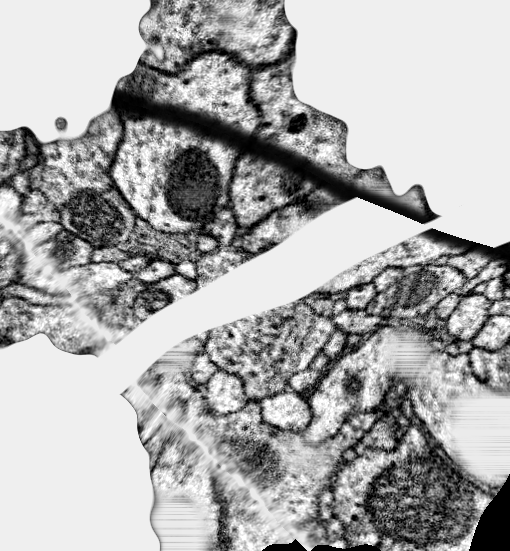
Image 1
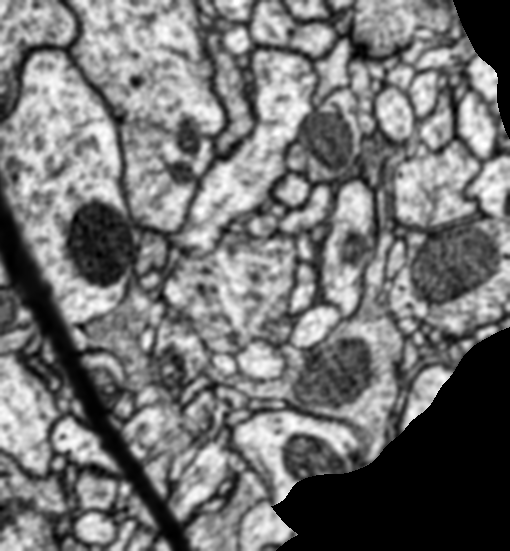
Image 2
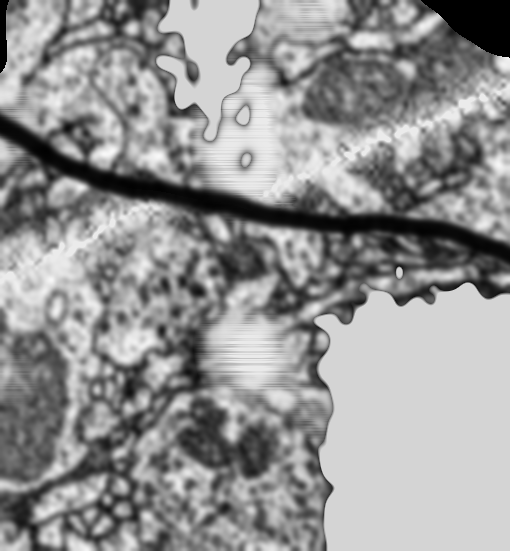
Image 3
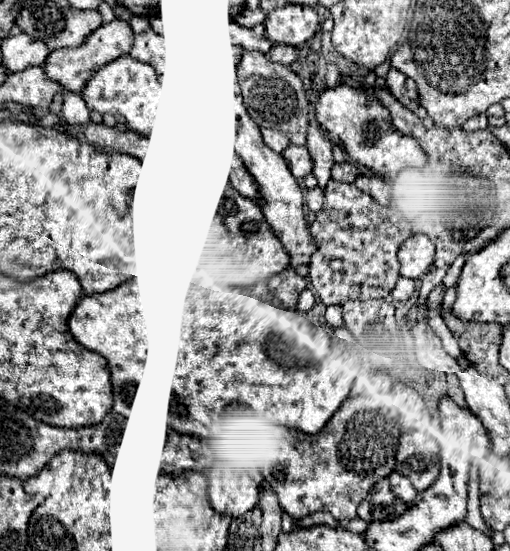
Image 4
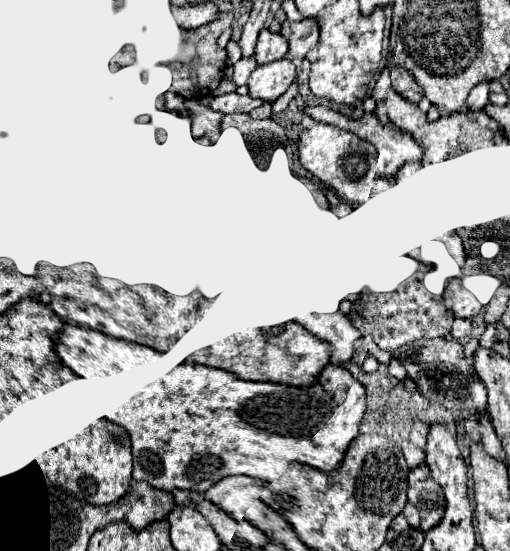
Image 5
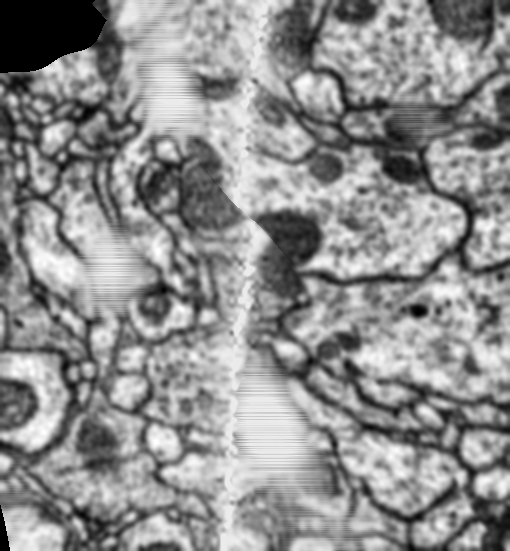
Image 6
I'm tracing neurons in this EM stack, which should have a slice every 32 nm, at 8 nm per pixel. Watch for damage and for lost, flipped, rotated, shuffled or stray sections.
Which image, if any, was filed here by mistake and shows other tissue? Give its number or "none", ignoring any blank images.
3

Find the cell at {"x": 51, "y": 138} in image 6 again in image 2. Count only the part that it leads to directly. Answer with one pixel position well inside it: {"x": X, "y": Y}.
{"x": 97, "y": 527}

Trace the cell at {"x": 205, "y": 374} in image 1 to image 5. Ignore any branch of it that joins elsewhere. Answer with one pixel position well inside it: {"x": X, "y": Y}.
{"x": 462, "y": 327}

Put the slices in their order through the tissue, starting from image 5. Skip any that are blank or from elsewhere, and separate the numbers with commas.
5, 2, 4, 1, 6

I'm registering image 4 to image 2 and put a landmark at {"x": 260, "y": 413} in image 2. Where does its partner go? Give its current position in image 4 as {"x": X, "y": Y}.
{"x": 455, "y": 285}

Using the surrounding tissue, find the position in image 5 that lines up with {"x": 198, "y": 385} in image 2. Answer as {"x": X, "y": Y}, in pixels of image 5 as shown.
{"x": 471, "y": 359}

